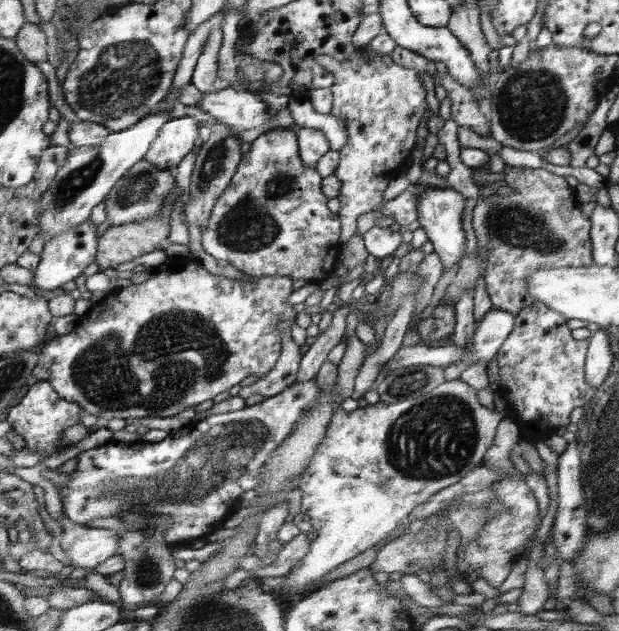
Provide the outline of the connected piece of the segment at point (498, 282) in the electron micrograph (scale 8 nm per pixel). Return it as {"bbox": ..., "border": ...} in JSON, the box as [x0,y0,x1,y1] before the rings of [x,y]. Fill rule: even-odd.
{"bbox":[485,165,592,314],"border":[[[507,165],[504,169],[505,181],[513,194],[496,196],[490,214],[486,219],[488,231],[488,254],[485,267],[485,289],[494,305],[493,310],[505,310],[510,314],[519,314],[527,306],[534,305],[535,300],[529,294],[528,278],[533,271],[553,267],[591,266],[592,259],[592,222],[581,212],[581,202],[577,200],[573,188],[563,176],[552,174],[542,168],[517,168]]]}

